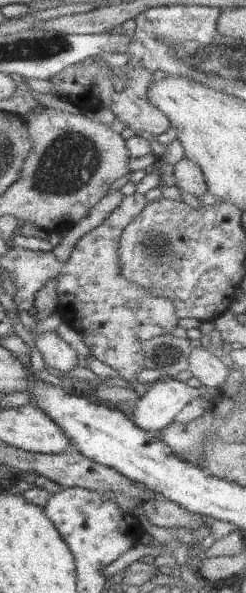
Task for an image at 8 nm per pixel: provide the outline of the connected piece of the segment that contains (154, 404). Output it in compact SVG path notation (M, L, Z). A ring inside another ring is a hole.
M164 378L152 384L141 396L138 405L129 413L130 419L147 432L158 433L173 423L188 402L201 397L204 401L216 395L216 388L188 387L185 382Z

